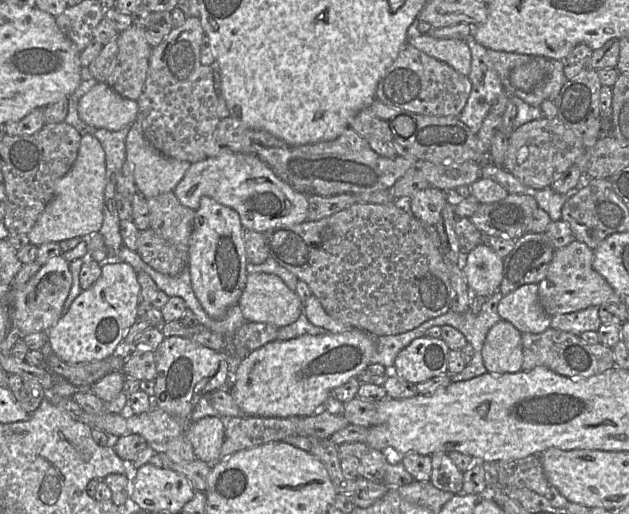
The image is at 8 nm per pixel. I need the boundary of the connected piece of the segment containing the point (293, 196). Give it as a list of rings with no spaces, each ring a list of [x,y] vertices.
[[[223,153],[192,163],[173,193],[183,206],[194,211],[199,208],[200,199],[208,196],[235,210],[244,229],[260,233],[307,221],[308,196],[282,181],[253,154]]]

